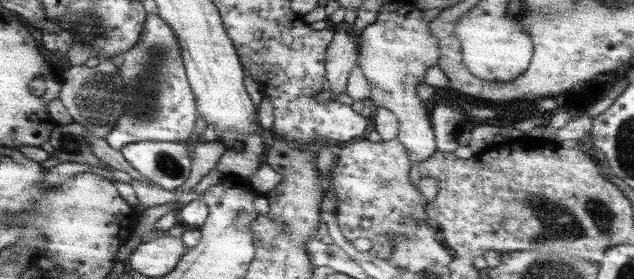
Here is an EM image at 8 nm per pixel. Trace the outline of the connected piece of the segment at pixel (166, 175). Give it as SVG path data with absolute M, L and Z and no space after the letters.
M139 141L121 149L121 155L136 173L166 191L176 191L188 179L188 153L185 143L169 141Z

